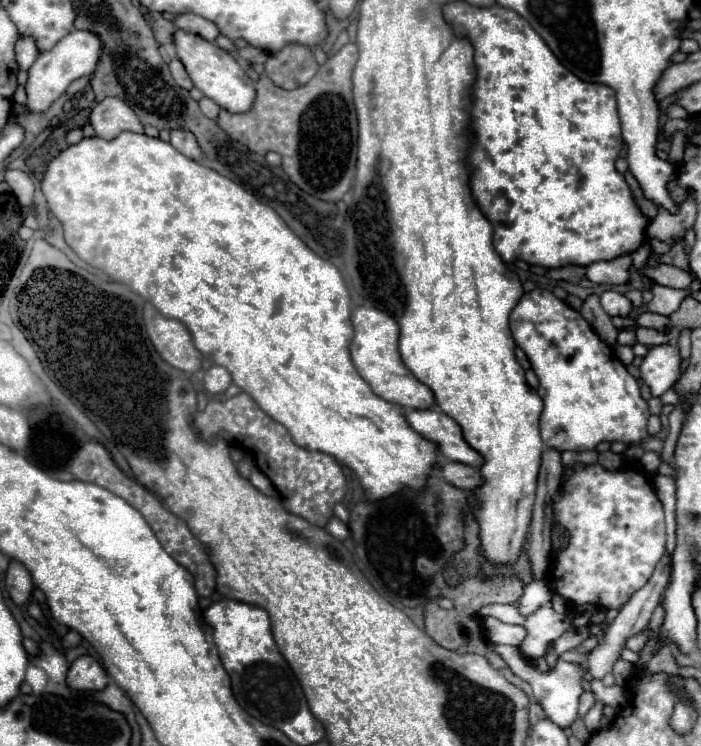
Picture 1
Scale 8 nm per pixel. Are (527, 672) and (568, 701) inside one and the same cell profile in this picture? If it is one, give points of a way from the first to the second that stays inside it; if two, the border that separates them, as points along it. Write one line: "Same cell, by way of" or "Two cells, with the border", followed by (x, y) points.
Same cell, by way of (562, 692)

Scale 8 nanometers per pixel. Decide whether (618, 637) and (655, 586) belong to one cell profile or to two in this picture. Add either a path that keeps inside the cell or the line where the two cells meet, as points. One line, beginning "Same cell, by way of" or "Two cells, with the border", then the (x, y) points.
Same cell, by way of (635, 607)

